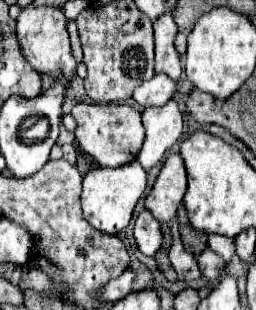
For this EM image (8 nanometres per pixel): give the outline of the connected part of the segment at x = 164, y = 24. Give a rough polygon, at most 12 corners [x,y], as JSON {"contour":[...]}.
{"contour":[[163,16],[155,26],[155,72],[181,76],[175,50],[177,24]]}

